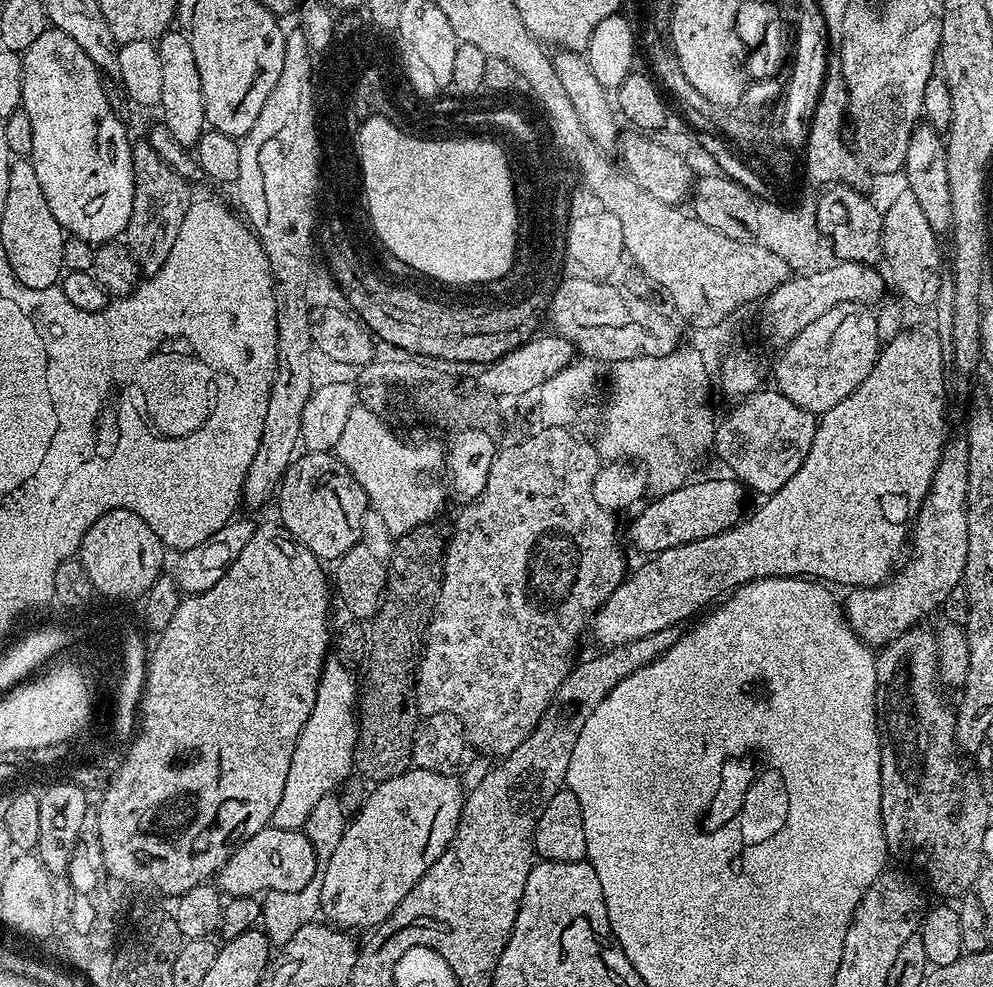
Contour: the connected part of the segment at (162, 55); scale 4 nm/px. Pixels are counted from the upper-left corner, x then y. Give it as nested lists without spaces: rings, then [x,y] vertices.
[[[169,30],[160,37],[159,40],[155,41],[156,49],[158,50],[158,62],[162,62],[162,98],[158,105],[158,111],[161,112],[164,117],[162,117],[162,123],[169,128],[170,134],[178,140],[178,142],[185,146],[194,146],[198,141],[200,141],[200,135],[206,130],[206,106],[204,105],[204,99],[202,98],[202,78],[198,78],[198,62],[194,62],[194,46],[192,45],[191,39],[187,35],[184,36],[177,30]]]

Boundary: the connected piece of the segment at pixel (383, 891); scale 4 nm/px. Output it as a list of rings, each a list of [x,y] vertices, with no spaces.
[[[418,769],[398,774],[389,780],[381,780],[364,800],[360,813],[347,821],[331,857],[326,860],[319,877],[320,909],[323,919],[340,930],[352,928],[375,929],[414,890],[414,886],[438,862],[446,846],[458,830],[460,815],[464,809],[465,791],[452,774]]]

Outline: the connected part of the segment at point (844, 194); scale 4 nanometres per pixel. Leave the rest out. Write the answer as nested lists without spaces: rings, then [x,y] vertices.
[[[831,185],[818,200],[814,215],[820,232],[825,235],[837,259],[871,265],[881,255],[883,232],[881,209],[851,185]]]

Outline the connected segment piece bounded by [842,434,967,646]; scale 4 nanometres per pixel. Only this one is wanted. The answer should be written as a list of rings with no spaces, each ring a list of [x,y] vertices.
[[[958,434],[949,439],[940,451],[940,461],[934,470],[928,496],[920,504],[920,509],[910,525],[910,547],[906,559],[893,571],[891,577],[883,584],[873,588],[853,588],[847,594],[848,601],[843,601],[844,618],[854,630],[854,634],[869,646],[889,644],[898,634],[917,627],[939,604],[948,600],[948,595],[955,588],[959,589],[963,581],[966,566],[967,542],[967,442]]]

